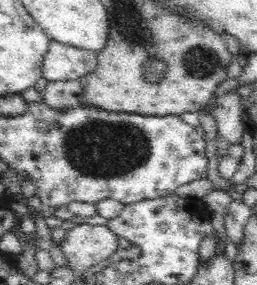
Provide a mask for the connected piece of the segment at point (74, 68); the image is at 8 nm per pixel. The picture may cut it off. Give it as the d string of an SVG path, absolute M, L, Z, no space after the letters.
M51 39L42 60L41 76L48 82L82 80L96 66L97 59L93 51L77 49Z

